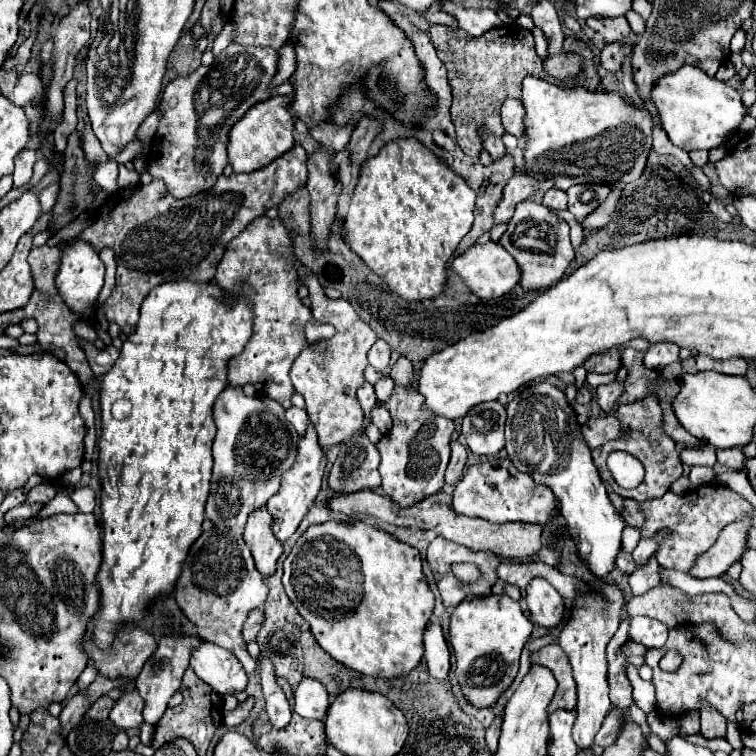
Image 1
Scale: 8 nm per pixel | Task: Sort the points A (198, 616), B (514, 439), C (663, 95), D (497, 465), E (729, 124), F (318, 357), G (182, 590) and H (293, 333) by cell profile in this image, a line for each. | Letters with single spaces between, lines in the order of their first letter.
A G
B
C E
D
F
H

